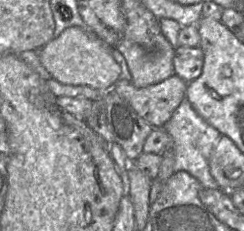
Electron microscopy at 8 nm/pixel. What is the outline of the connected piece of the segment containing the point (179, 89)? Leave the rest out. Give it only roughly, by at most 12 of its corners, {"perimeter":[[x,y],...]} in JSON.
{"perimeter":[[174,74],[137,88],[119,79],[112,90],[152,127],[163,127],[186,97]]}

